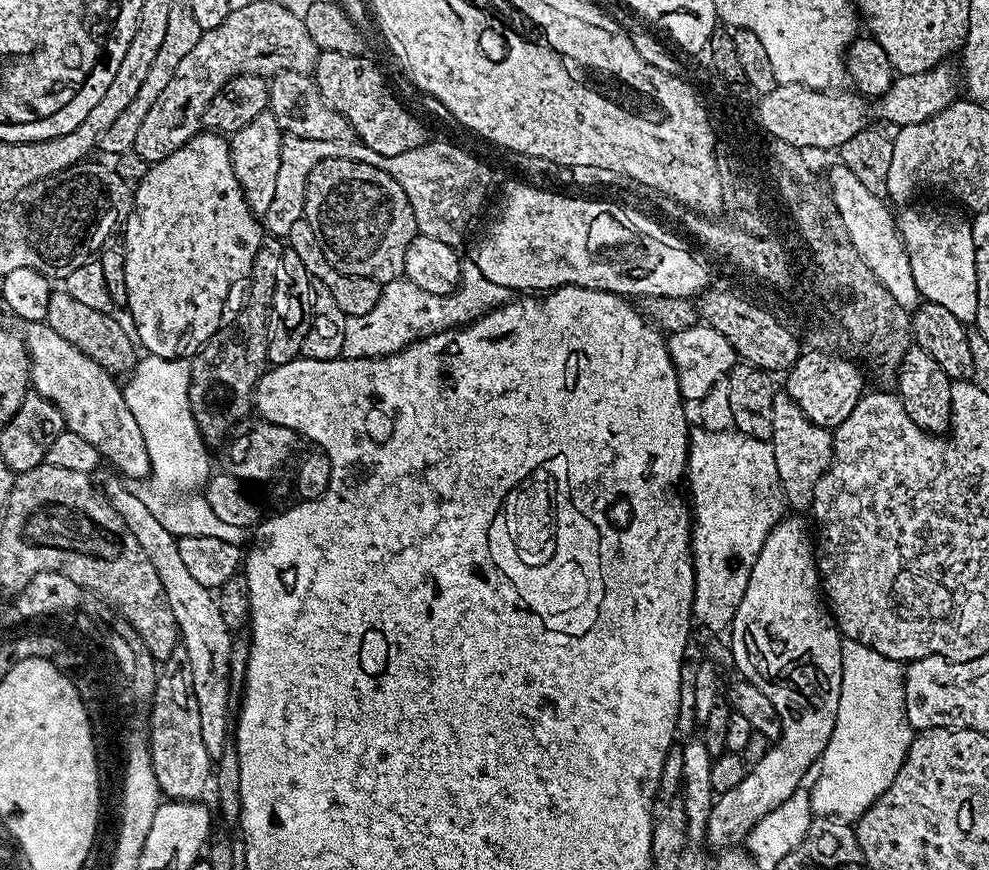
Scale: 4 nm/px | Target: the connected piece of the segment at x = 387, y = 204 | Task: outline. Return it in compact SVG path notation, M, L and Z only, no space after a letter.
M332 156L322 158L308 176L305 184L303 219L314 230L326 262L342 274L370 278L381 284L389 284L404 276L403 258L412 239L417 236L414 210L406 198L406 190L385 168L374 166L367 159Z

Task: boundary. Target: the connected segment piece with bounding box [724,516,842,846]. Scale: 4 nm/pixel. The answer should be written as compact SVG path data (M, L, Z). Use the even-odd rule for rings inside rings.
M788 516L781 519L779 523L772 528L771 533L767 536L766 542L762 546L762 550L758 554L758 558L754 562L754 566L750 570L750 582L746 586L746 594L742 598L742 602L738 606L738 610L732 619L732 627L730 635L732 635L732 660L736 663L736 668L743 679L748 680L754 686L758 686L758 690L762 690L762 694L766 694L766 698L770 698L770 702L774 702L774 710L778 710L778 718L780 719L780 739L775 741L769 747L766 758L762 758L762 762L751 765L745 771L744 780L738 782L738 786L734 786L734 790L726 793L728 800L724 804L724 836L729 840L729 845L736 844L747 837L748 831L754 827L762 818L766 818L766 814L770 814L770 810L774 810L778 806L782 806L782 802L786 802L796 792L801 791L804 775L808 771L813 771L814 765L823 756L826 746L830 742L830 734L834 730L834 722L838 718L838 702L840 701L840 691L842 690L842 637L840 629L836 627L835 620L832 619L831 609L826 607L822 585L819 580L819 572L816 569L816 546L811 531L801 517Z

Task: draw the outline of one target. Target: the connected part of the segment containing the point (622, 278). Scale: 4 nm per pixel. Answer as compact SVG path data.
M524 182L505 184L496 212L475 242L470 260L490 282L506 286L510 292L549 292L553 288L574 285L628 298L654 295L691 299L710 284L708 270L695 253L686 256L684 250L678 252L660 242L638 236L626 228L620 212L614 210L613 201L566 196Z

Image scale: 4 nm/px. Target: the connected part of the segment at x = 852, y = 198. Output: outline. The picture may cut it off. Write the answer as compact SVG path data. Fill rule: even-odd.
M833 164L833 168L828 172L826 184L834 206L842 216L854 250L874 272L875 278L878 278L878 282L885 287L889 296L907 310L911 309L921 299L921 295L914 286L914 274L910 274L910 258L906 254L904 239L900 237L897 217L894 212L892 216L891 210L887 208L889 205L881 197L870 194L870 190L866 190L866 186L862 186L862 182L858 182L858 178L850 174L845 164Z

